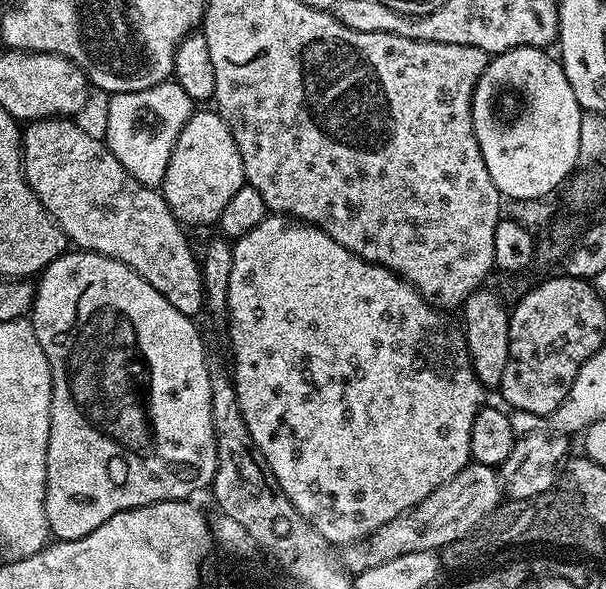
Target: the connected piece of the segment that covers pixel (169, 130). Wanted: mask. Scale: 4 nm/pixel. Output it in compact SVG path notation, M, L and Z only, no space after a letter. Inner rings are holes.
M167 80L140 92L124 92L109 95L106 106L106 134L104 141L112 156L124 164L124 168L140 184L161 187L164 172L168 172L168 160L176 140L193 116L196 103L180 88L180 84Z

